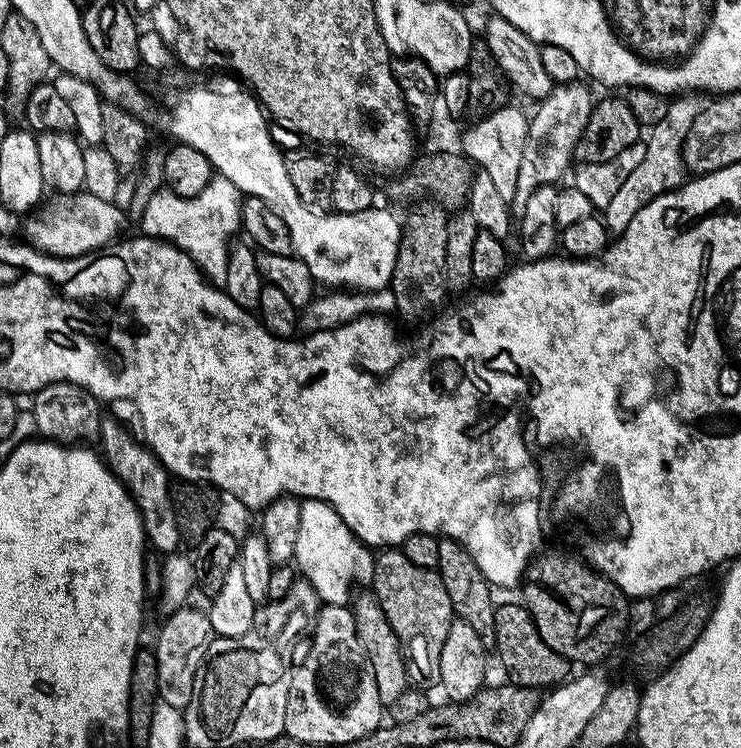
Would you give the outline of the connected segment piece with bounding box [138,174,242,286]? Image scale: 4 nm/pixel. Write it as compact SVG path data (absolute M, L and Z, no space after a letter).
M216 174L206 186L206 190L202 190L202 194L194 198L182 200L174 198L167 190L157 191L146 204L138 228L143 235L150 236L153 240L163 240L181 248L200 267L205 280L220 286L226 278L228 249L233 239L231 236L241 227L241 207L242 193L239 189L234 183Z

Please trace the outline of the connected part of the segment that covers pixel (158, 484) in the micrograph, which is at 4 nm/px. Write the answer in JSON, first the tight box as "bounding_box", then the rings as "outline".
{"bounding_box":[98,415,182,556],"outline":[[[105,415],[100,421],[98,448],[108,469],[132,495],[140,517],[143,518],[143,528],[149,545],[156,552],[168,556],[175,553],[179,549],[178,544],[182,542],[172,509],[170,473],[164,469],[160,459],[148,449],[148,445],[138,439],[133,429],[132,432],[126,425],[119,424],[114,417]]]}

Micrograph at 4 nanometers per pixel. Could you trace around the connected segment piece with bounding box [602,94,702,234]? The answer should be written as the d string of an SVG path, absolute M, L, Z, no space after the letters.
M680 94L668 105L668 113L662 122L658 122L647 133L643 141L644 153L642 162L630 170L626 182L618 189L618 194L610 198L610 202L602 210L602 219L609 233L619 234L630 226L630 218L642 210L654 198L658 198L663 192L674 192L686 180L686 169L684 167L684 139L694 122L694 118L699 114L702 107L701 101L692 94Z

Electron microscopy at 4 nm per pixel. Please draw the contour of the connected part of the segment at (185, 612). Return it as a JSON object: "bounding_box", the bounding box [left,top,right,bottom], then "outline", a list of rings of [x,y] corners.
{"bounding_box":[154,606,214,709],"outline":[[[193,606],[177,608],[167,617],[168,621],[160,628],[156,636],[154,651],[158,662],[158,696],[161,701],[169,703],[178,709],[185,709],[192,697],[192,688],[208,646],[214,639],[207,611],[200,612]]]}

